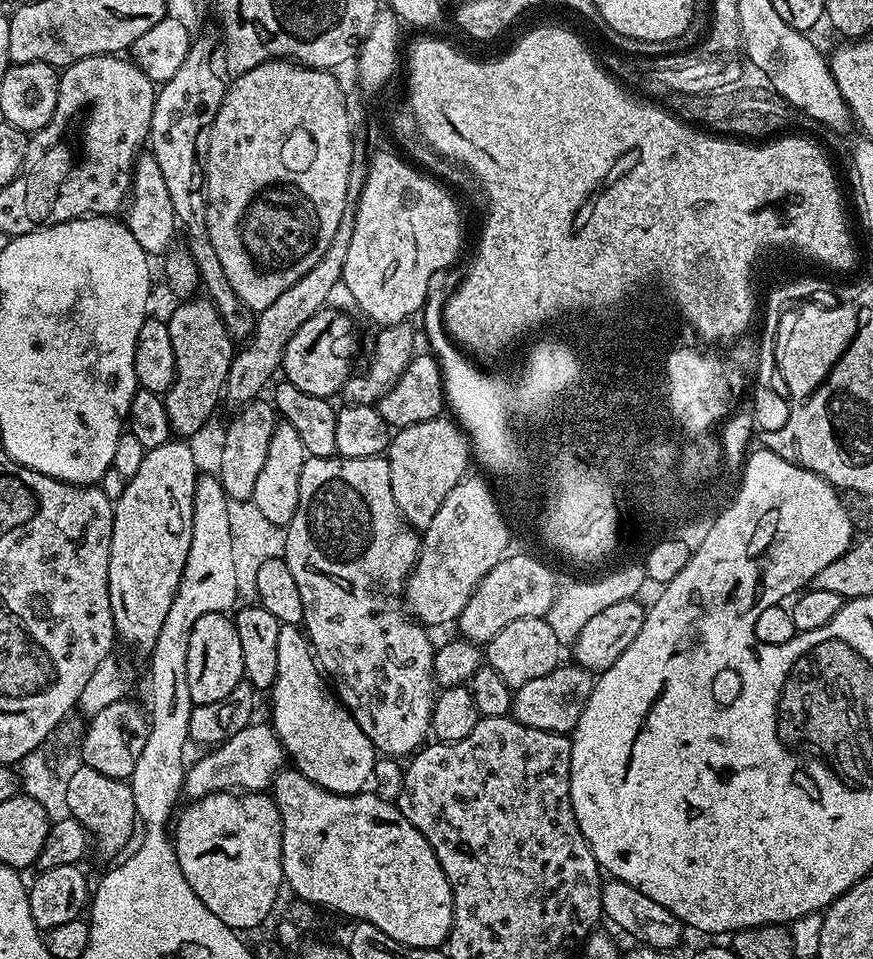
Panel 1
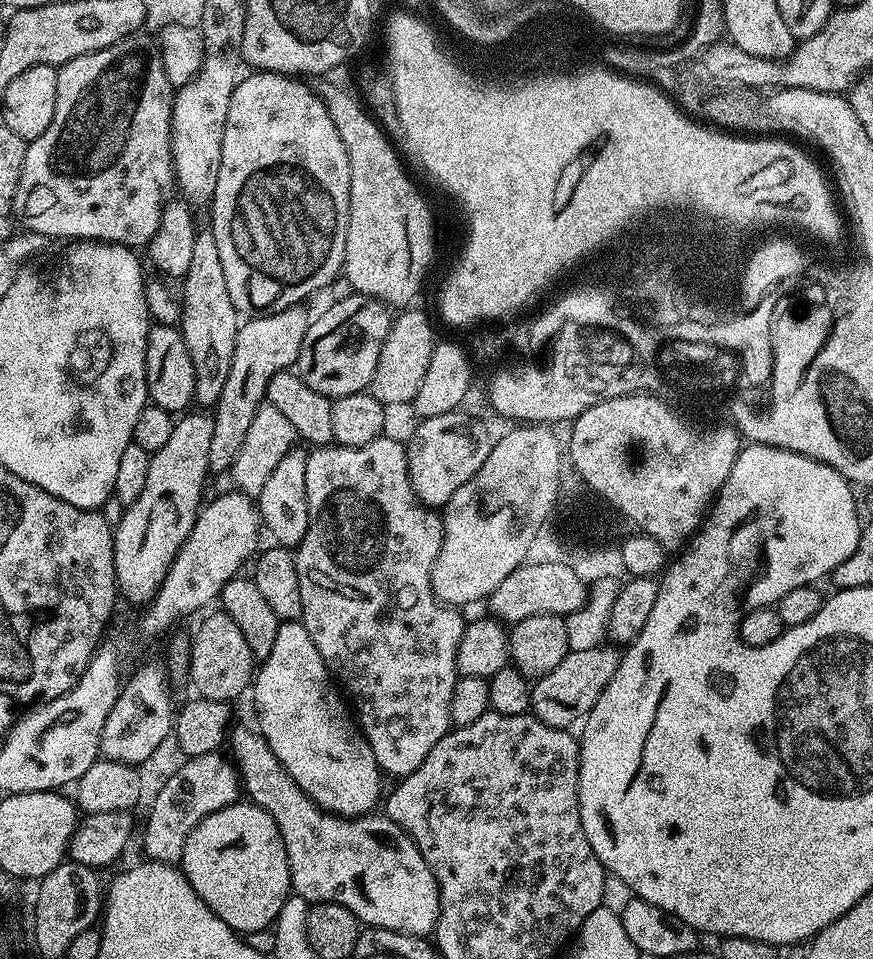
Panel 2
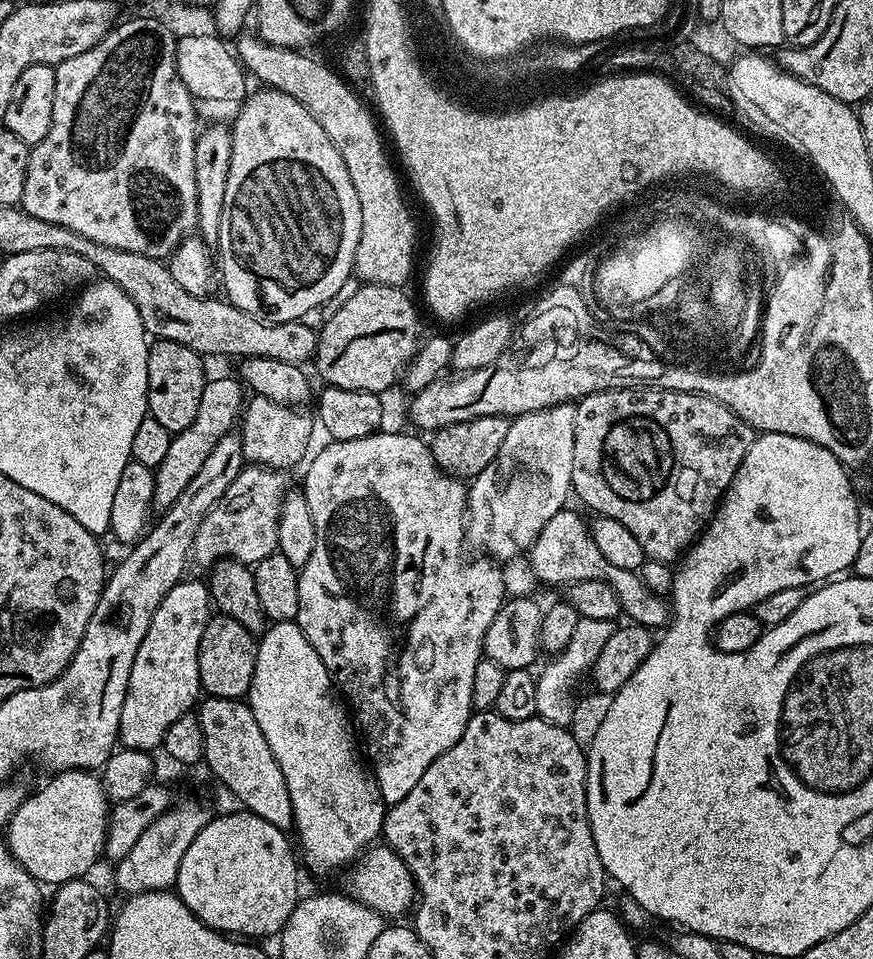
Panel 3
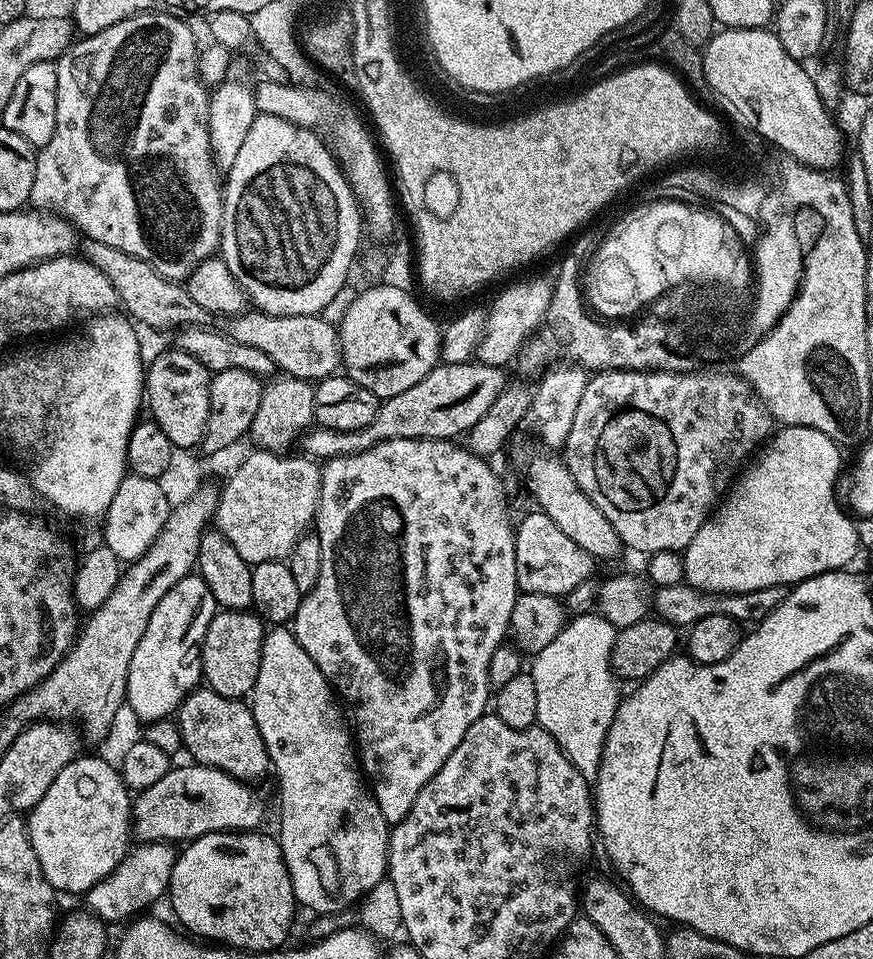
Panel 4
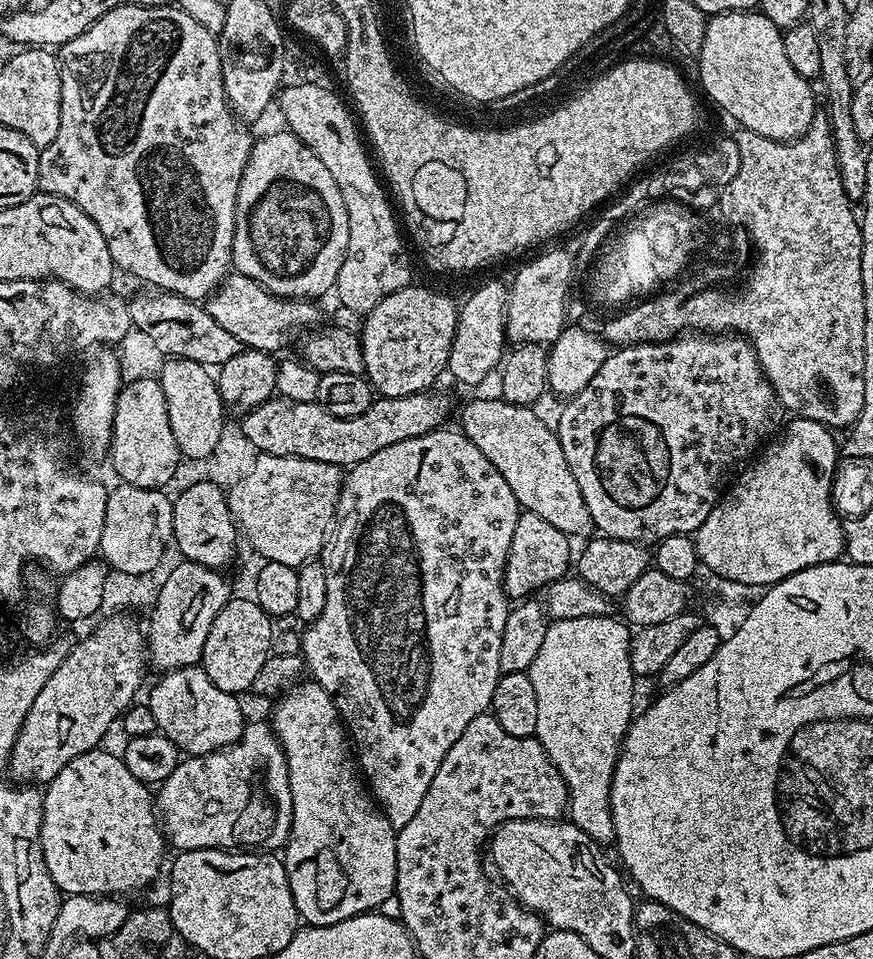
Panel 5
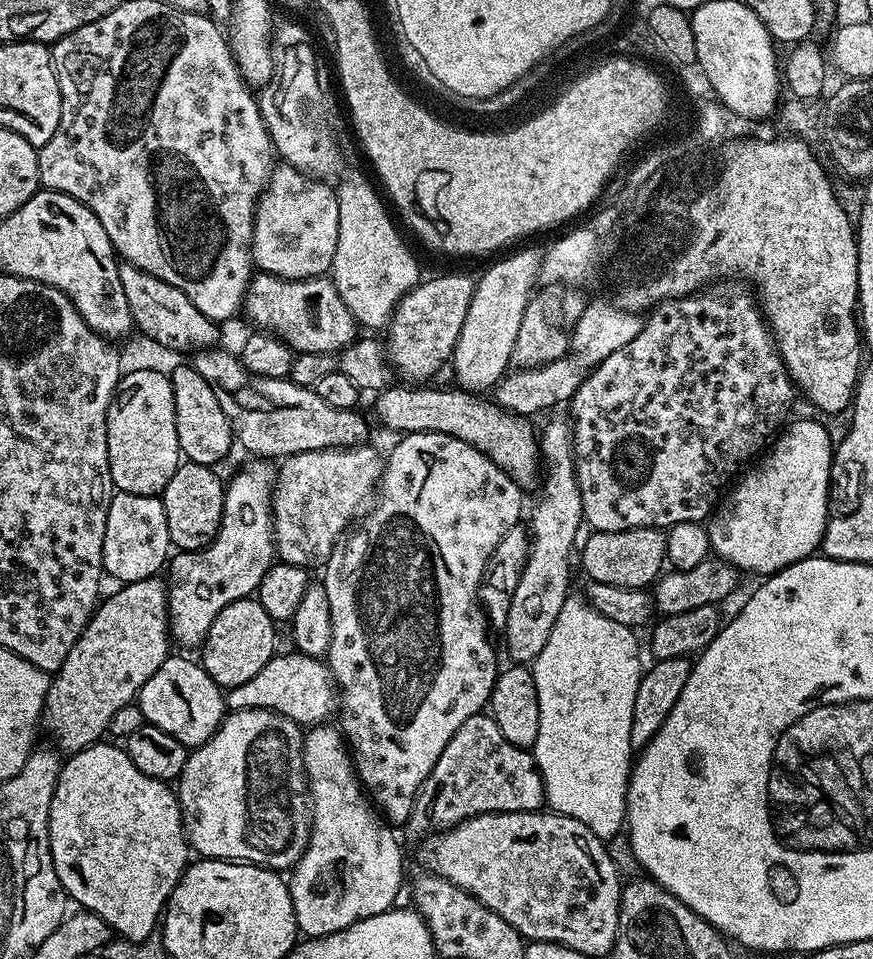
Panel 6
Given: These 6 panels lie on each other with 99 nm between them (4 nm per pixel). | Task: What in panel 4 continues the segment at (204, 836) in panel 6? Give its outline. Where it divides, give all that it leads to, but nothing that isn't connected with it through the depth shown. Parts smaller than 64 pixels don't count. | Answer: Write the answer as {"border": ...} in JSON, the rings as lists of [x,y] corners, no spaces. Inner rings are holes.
{"border":[[[187,762],[174,766],[166,778],[154,782],[132,801],[132,830],[135,839],[149,844],[187,842],[211,832],[246,832],[261,827],[264,800],[251,783],[235,780],[217,768]]]}

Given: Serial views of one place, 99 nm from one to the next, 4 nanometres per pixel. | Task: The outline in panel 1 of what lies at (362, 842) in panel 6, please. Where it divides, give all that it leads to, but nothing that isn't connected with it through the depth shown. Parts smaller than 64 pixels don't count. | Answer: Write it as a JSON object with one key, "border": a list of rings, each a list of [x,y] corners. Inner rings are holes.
{"border":[[[296,626],[281,627],[278,634],[278,674],[270,689],[271,726],[284,743],[287,759],[297,772],[306,774],[310,782],[334,794],[352,796],[369,787],[368,779],[376,768],[378,753],[370,738],[362,734],[362,726],[354,722],[347,708],[334,695],[333,689],[324,688],[323,679],[325,677],[307,635]]]}

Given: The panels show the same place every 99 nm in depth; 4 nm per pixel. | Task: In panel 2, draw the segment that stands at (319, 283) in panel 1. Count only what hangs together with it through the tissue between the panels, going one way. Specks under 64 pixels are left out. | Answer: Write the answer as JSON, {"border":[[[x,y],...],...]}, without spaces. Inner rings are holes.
{"border":[[[295,304],[278,314],[253,316],[241,323],[236,331],[234,342],[234,358],[230,362],[230,375],[226,378],[226,386],[222,386],[222,394],[211,413],[214,422],[214,435],[210,437],[209,469],[213,473],[227,473],[231,469],[242,441],[246,438],[246,430],[250,430],[250,422],[254,422],[254,414],[258,414],[260,405],[265,403],[270,378],[274,374],[289,371],[298,358],[298,350],[302,350],[302,338],[306,338],[306,330],[310,323],[307,307]]]}

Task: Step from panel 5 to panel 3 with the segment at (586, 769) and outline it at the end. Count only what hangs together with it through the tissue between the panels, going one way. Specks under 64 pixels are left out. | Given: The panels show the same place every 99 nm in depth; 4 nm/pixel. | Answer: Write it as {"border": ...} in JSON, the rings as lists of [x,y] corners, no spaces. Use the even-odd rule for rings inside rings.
{"border":[[[582,618],[578,626],[574,626],[574,634],[570,642],[566,642],[566,648],[559,652],[558,658],[552,658],[548,665],[536,676],[538,686],[538,706],[536,715],[541,720],[548,720],[552,724],[561,726],[571,725],[572,715],[576,712],[576,700],[572,697],[572,687],[580,675],[587,673],[592,664],[602,654],[602,646],[610,642],[614,631],[613,621],[602,618]]]}

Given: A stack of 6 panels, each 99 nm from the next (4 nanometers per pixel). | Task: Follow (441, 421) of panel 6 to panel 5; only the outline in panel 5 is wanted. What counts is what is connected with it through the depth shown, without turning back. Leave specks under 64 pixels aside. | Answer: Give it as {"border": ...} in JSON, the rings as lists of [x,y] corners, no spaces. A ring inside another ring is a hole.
{"border":[[[495,399],[470,401],[460,412],[459,431],[490,458],[494,470],[498,470],[510,490],[514,490],[514,498],[523,511],[538,514],[538,518],[550,522],[554,530],[562,530],[566,537],[587,537],[587,532],[591,533],[594,528],[590,510],[586,510],[586,498],[582,498],[582,490],[578,490],[574,474],[570,474],[570,462],[566,462],[566,454],[562,454],[555,427],[547,424],[535,412],[535,407]]]}

